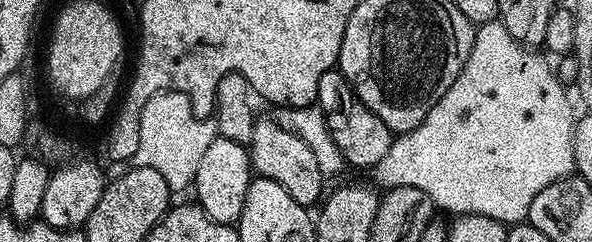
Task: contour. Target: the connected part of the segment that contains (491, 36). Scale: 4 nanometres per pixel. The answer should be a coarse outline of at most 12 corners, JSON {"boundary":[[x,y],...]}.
{"boundary":[[496,18],[374,166],[526,221],[575,172],[569,92]]}

